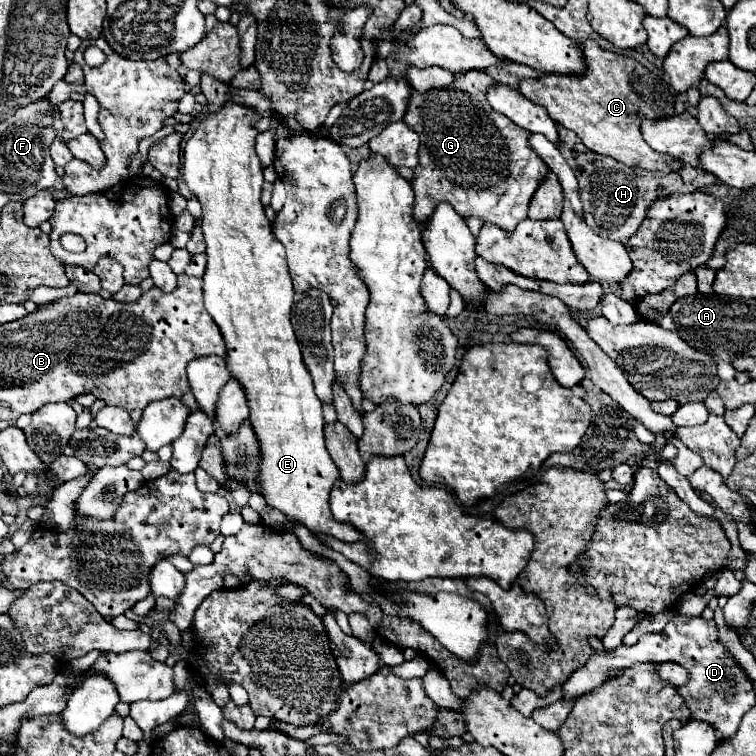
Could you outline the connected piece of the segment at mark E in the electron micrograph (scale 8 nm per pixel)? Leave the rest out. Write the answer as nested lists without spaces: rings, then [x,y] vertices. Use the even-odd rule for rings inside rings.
[[[229,101],[219,113],[205,115],[205,119],[195,125],[197,129],[191,133],[185,145],[183,179],[203,207],[201,229],[207,247],[207,269],[203,275],[205,309],[223,335],[227,349],[227,369],[231,377],[239,381],[247,397],[249,423],[255,431],[255,437],[259,439],[261,457],[257,489],[265,503],[281,511],[289,521],[305,525],[315,535],[329,535],[343,543],[357,543],[363,535],[351,523],[337,521],[329,509],[329,493],[333,483],[339,479],[339,471],[325,449],[321,403],[315,399],[311,375],[307,375],[307,369],[303,367],[301,349],[291,325],[293,285],[291,277],[287,275],[285,247],[271,235],[271,223],[265,217],[259,199],[265,181],[261,161],[255,153],[255,137],[259,133],[251,125],[257,119],[259,115],[253,109]]]

